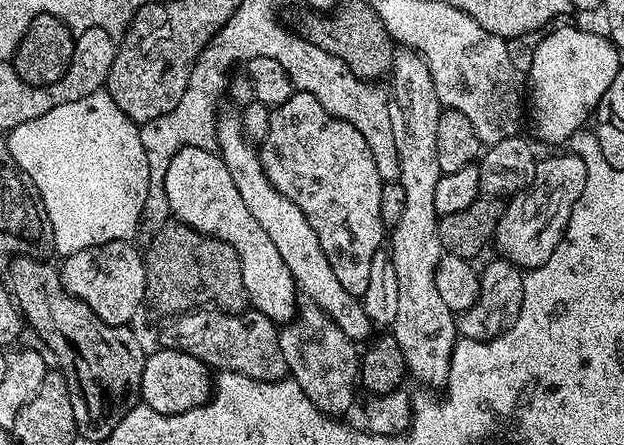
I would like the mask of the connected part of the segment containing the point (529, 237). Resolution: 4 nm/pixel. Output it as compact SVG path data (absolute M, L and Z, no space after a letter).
M573 153L567 155L551 155L548 159L540 158L535 165L535 177L522 193L514 196L506 204L503 215L499 218L499 224L495 230L494 246L499 246L498 254L515 264L520 269L530 269L545 265L549 257L553 257L553 249L561 245L563 235L571 220L571 214L575 211L577 201L585 189L585 161Z

